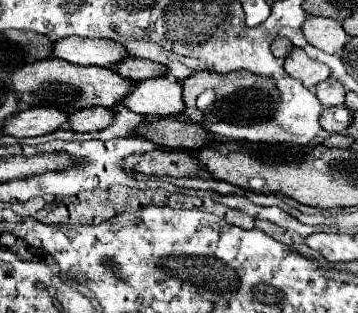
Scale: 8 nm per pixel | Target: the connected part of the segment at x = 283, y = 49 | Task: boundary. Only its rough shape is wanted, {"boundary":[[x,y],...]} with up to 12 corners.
{"boundary":[[283,37],[271,43],[273,55],[279,59],[291,53],[293,45]]}

